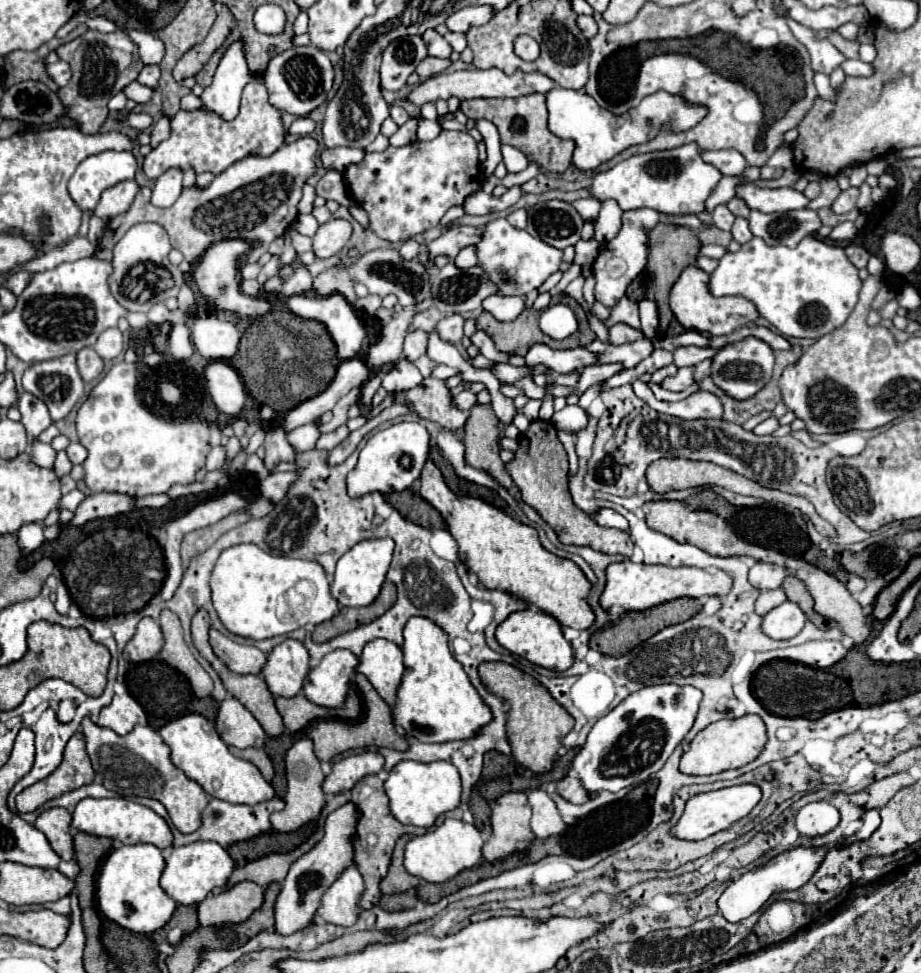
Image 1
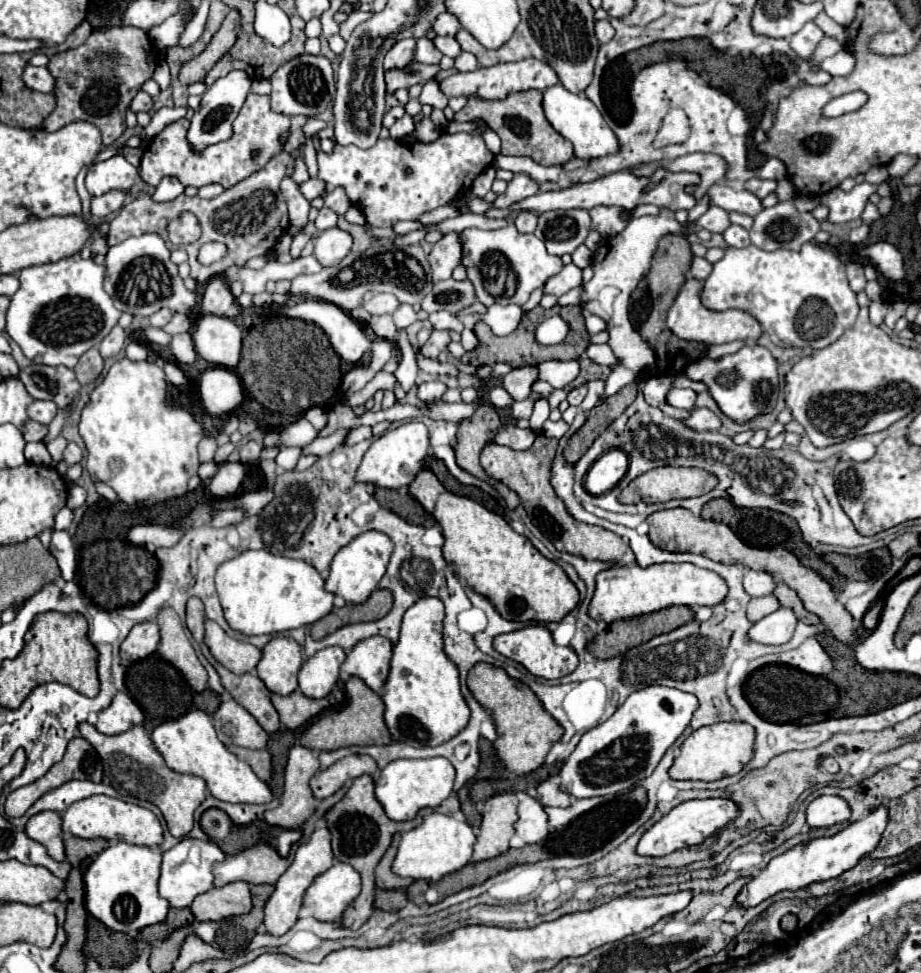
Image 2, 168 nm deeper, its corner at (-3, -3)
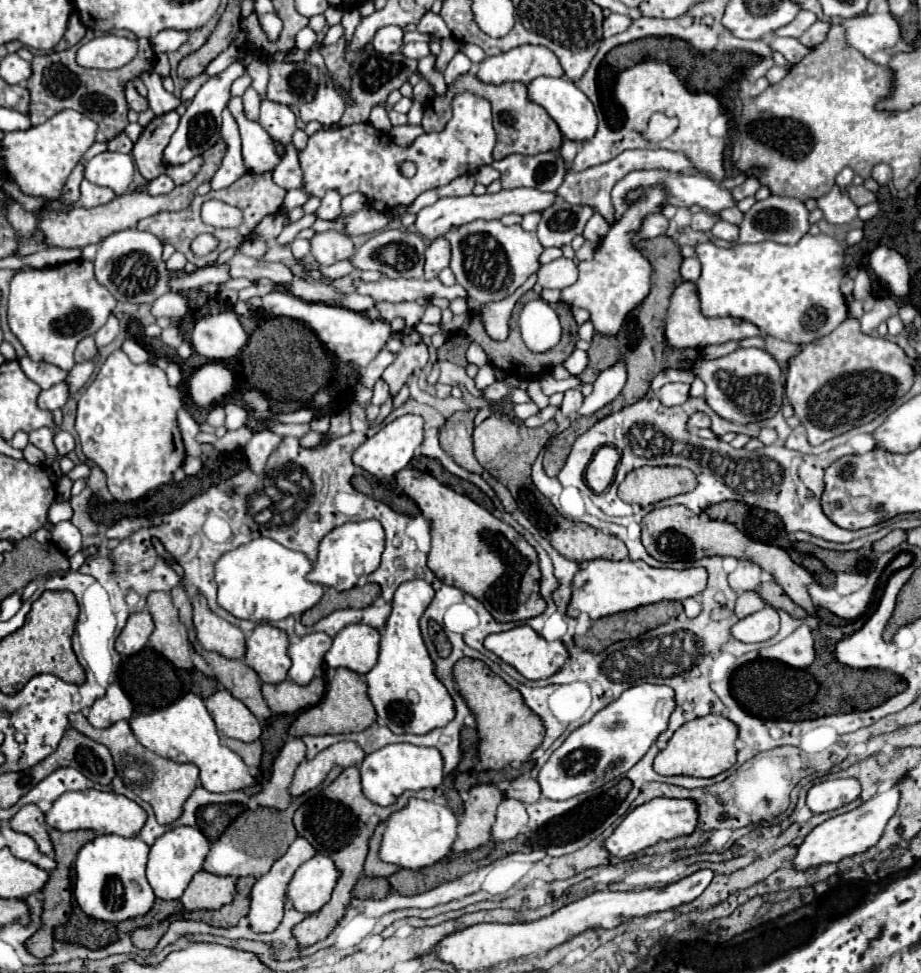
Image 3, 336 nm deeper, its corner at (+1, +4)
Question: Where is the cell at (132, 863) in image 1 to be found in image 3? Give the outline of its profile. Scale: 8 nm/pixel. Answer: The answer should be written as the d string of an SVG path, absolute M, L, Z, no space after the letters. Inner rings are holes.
M107 834L97 836L93 842L87 842L75 860L75 898L81 910L91 918L113 924L145 916L155 902L153 888L145 876L147 856L149 846L137 836L123 838Z

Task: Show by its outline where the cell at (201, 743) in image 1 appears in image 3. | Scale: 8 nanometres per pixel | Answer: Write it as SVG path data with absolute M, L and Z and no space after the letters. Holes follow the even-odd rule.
M185 694L181 700L171 704L169 708L161 708L153 714L141 714L129 720L133 734L137 740L151 752L169 758L173 762L189 762L195 764L201 772L201 784L209 792L231 792L245 790L255 786L255 778L249 774L241 756L233 750L225 748L219 742L217 728L213 718L209 716L205 702L197 694Z

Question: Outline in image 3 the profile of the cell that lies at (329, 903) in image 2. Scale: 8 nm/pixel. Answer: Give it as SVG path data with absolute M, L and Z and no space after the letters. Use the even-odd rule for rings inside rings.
M317 854L295 872L287 890L287 898L293 900L293 906L299 912L313 914L321 910L325 902L329 902L339 876L341 872L337 866L333 866L329 856Z

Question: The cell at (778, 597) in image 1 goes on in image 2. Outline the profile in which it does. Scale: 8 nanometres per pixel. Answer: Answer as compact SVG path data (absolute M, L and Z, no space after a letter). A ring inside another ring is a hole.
M765 595L765 597L757 597L757 599L751 599L749 605L747 605L747 619L751 623L757 623L759 619L763 619L765 615L777 611L781 605L779 601L773 597L773 595Z

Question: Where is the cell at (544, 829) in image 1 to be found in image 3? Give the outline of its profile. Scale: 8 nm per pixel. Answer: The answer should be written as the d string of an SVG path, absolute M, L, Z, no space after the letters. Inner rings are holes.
M505 798L497 808L497 822L491 830L493 842L505 842L515 838L527 826L527 822L529 822L529 816L527 816L525 804L513 798Z

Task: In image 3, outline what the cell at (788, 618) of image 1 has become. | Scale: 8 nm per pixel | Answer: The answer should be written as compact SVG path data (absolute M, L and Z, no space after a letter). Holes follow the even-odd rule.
M773 606L749 614L731 628L733 636L741 642L765 642L779 632L779 612Z

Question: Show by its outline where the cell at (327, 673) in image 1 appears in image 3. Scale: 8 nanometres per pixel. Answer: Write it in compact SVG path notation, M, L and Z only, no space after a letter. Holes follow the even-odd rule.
M311 632L307 636L303 636L299 642L289 646L289 658L291 658L291 668L289 668L289 676L293 682L307 686L317 670L323 666L325 662L325 650L329 650L329 646L333 644L333 640L323 634L323 632Z

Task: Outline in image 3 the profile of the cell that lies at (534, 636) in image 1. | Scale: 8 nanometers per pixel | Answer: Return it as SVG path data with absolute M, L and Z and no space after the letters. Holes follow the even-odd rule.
M525 624L523 626L515 626L511 630L507 630L507 632L489 634L485 638L485 648L491 650L493 654L497 654L507 664L515 666L529 680L541 680L541 678L553 676L557 670L561 670L561 666L569 658L569 652L567 652L563 642L547 642L531 626L525 626Z

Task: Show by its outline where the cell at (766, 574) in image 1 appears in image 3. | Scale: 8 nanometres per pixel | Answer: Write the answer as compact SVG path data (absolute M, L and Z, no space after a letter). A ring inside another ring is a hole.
M741 560L739 566L737 566L737 570L729 574L729 584L737 592L757 590L759 576L761 576L761 568L757 564L753 564L749 560Z

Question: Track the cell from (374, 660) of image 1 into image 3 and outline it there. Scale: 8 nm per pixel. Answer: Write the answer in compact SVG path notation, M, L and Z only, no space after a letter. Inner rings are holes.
M351 624L335 638L331 650L325 654L329 668L349 668L365 676L377 664L381 634L365 624Z

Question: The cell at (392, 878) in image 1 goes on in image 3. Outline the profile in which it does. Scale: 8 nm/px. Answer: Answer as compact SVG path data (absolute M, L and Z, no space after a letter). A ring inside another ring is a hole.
M379 824L375 834L371 836L369 842L369 854L367 854L367 862L365 862L365 874L373 876L373 878L389 878L391 874L395 874L399 868L393 864L385 864L379 860L379 846L381 846L381 838L385 832L385 824Z

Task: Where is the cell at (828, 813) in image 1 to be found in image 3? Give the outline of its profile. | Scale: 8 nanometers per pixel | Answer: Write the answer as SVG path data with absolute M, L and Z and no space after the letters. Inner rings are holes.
M853 778L843 780L825 780L815 784L807 794L807 806L813 814L837 810L853 802L861 792L861 786Z

